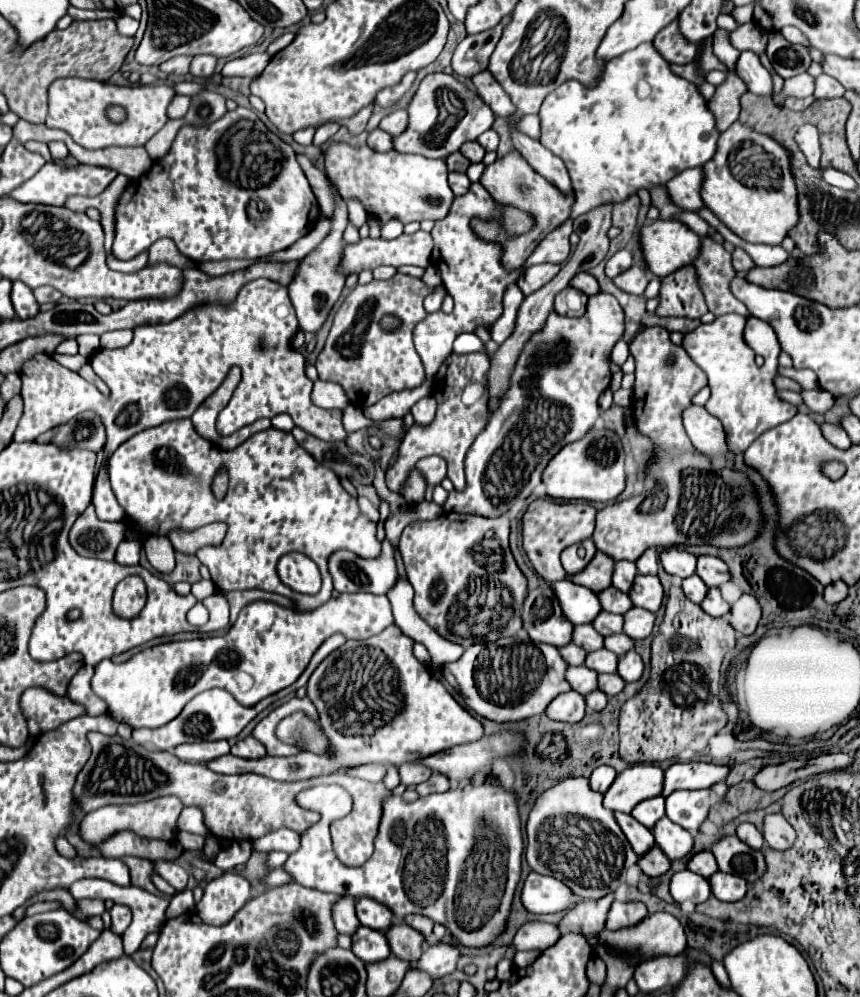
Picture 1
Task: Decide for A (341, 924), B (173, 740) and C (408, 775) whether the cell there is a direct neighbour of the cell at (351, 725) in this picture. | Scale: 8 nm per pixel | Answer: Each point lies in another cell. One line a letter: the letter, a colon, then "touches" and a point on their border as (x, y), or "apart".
A: apart
B: touches (323, 660)
C: touches (407, 763)

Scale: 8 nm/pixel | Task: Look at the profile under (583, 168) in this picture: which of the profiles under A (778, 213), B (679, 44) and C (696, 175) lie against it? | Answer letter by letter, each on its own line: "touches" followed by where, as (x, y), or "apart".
A: touches (714, 151)
B: touches (660, 53)
C: touches (682, 171)

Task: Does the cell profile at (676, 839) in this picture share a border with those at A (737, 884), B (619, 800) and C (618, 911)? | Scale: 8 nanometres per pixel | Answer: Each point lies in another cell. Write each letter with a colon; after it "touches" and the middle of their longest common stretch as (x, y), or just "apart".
A: apart
B: apart
C: apart

